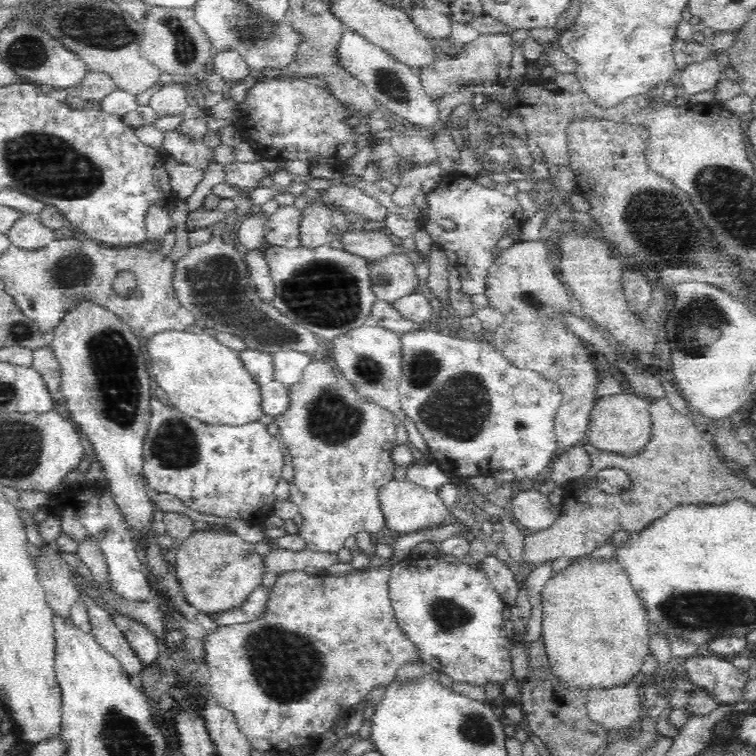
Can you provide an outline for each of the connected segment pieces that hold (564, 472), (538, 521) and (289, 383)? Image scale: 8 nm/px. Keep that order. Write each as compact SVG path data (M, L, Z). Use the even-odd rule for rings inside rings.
M582 445L562 449L552 464L551 480L556 486L567 487L570 482L584 476L591 468L591 458Z
M536 489L520 490L508 500L508 510L513 519L532 533L550 528L560 514L559 505L553 505L548 496Z
M279 350L273 354L273 380L288 388L296 387L312 360L309 355L296 350Z

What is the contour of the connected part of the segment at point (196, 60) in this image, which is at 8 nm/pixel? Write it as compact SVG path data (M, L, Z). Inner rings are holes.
M149 7L149 12L141 23L144 36L139 48L140 56L158 67L161 73L194 76L205 68L214 53L204 31L194 21L194 8Z

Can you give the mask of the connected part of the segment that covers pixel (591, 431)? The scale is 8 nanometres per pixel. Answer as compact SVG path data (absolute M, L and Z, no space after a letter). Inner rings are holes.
M635 392L602 396L596 401L586 428L585 442L598 450L617 455L632 456L644 448L652 434L649 401L643 400Z

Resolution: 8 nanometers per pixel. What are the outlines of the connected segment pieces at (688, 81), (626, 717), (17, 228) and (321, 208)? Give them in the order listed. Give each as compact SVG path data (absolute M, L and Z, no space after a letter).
M713 57L708 60L692 61L685 64L677 71L677 74L687 97L714 89L723 77L718 59Z
M633 679L611 687L592 685L585 697L591 720L618 735L639 722L639 714L645 706L641 687Z
M24 214L7 232L10 242L25 249L42 248L56 238L52 229L44 226L36 215Z
M309 201L300 224L300 242L314 248L340 240L350 228L358 225L352 213L321 201Z

